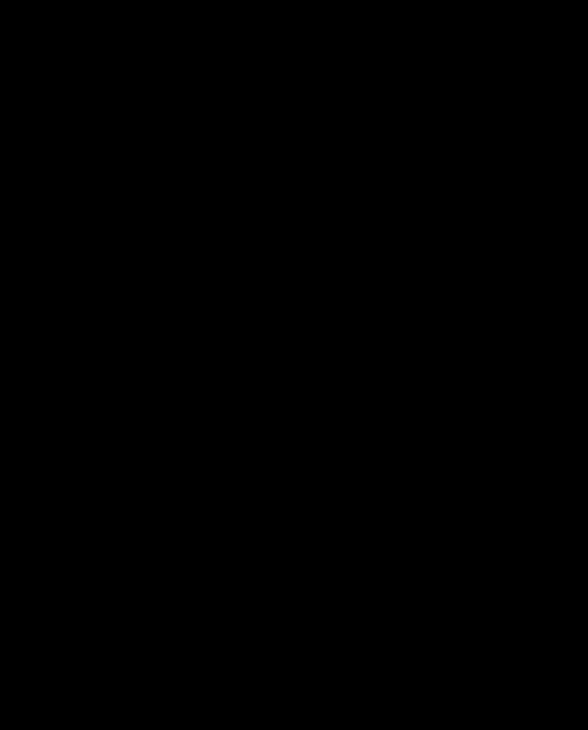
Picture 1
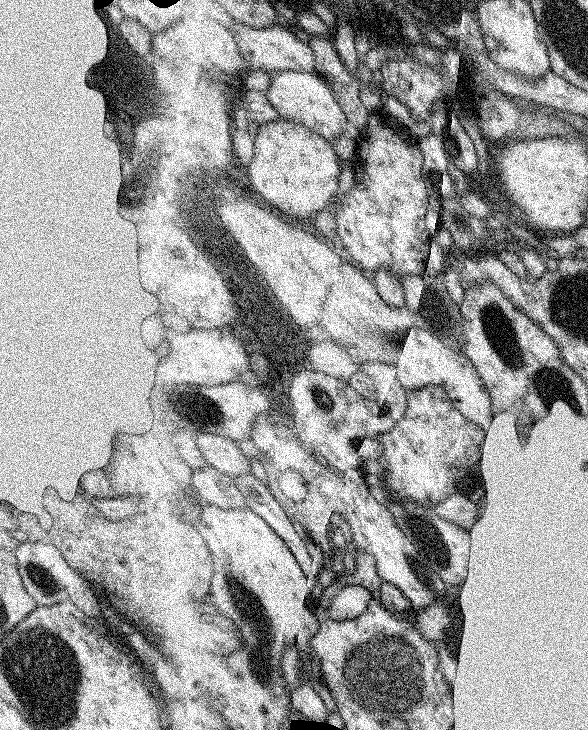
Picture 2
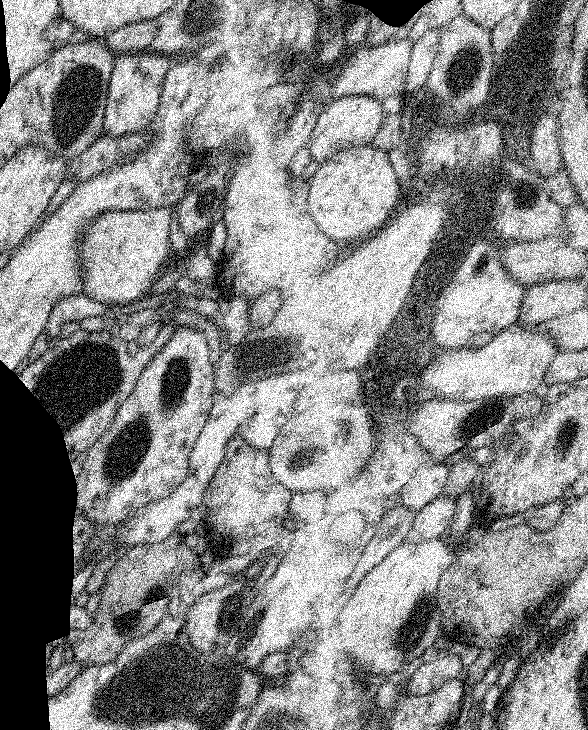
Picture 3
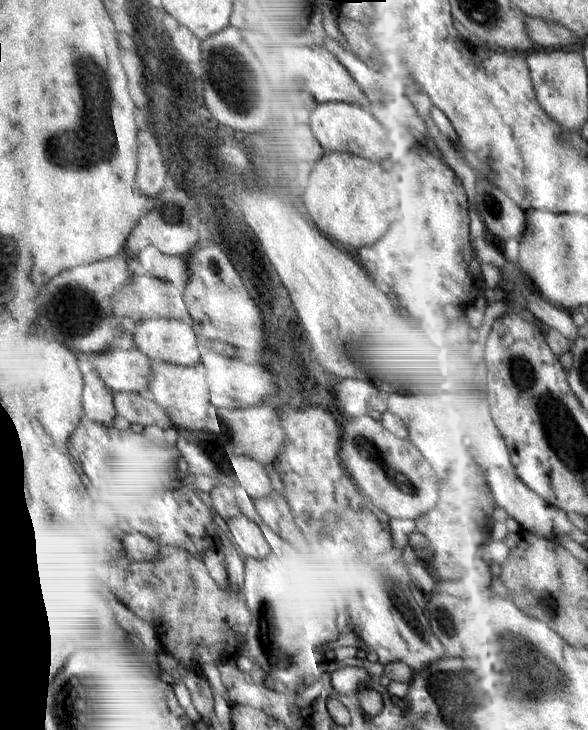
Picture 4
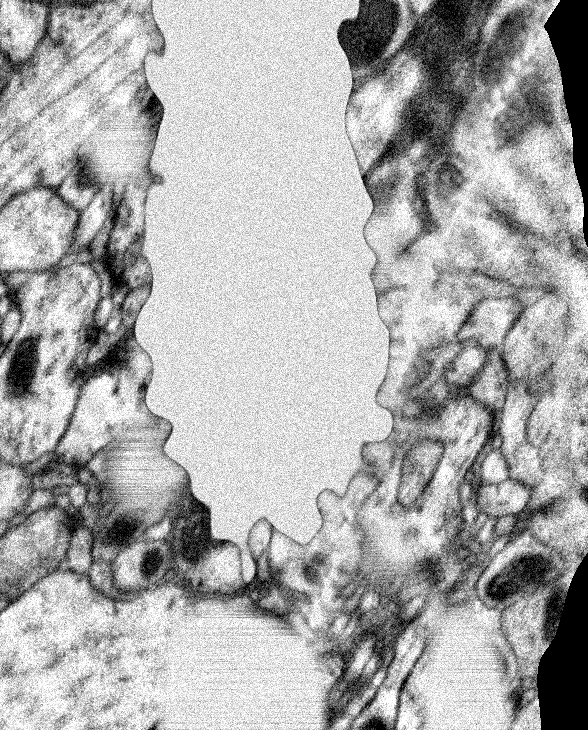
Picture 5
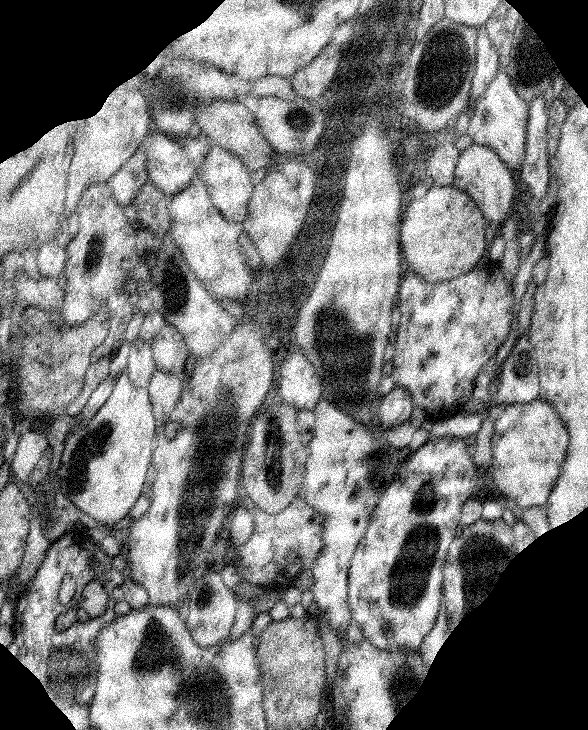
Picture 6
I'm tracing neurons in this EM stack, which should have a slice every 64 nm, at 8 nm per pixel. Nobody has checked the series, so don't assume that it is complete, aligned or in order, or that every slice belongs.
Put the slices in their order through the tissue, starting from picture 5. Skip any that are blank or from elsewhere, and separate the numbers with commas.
5, 6, 4, 3, 2

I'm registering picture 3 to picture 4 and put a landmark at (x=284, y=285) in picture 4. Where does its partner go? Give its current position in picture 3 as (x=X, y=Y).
(x=421, y=273)

